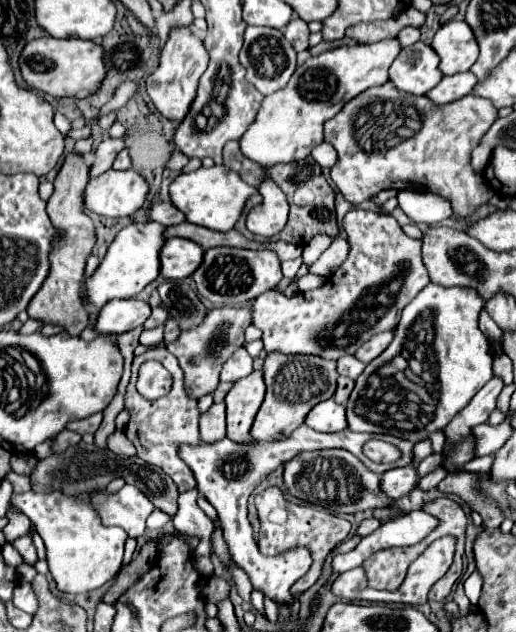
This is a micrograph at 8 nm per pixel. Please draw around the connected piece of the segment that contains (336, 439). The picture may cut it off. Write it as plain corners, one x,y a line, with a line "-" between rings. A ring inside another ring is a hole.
300,425
288,439
272,441
272,443
258,441
254,445
234,445
234,443
230,443
230,439
222,439
222,441
218,441
214,445
206,445
206,443
200,443
198,447
182,445
182,449
180,449
180,457
194,471
194,477
198,481
198,491
218,511
218,521
220,521
220,527
222,527
222,533
224,533
224,541
228,545
228,553
232,555
232,561
242,565
242,569
248,573
248,577
250,577
250,581
252,581
252,585
256,589
264,591
264,595
268,595
270,599
280,601
280,603
290,603
292,601
290,587
292,587
292,583
296,579
300,579
308,571
312,559
310,559
308,549
304,549
304,547
292,549
292,551
276,555
276,557
262,555
258,551
258,545
256,545
256,539
254,539
254,533
252,533
252,525
248,521
246,501
248,501
250,493
254,491
254,487
272,469
276,469
278,465
290,461
300,451
314,451
314,449
346,449
352,455
356,455
374,473
386,473
386,471
390,471
394,467
406,467
406,465
412,463
412,445
410,445
410,441
402,441
402,439
396,439
392,435
356,433
356,431
350,431
350,429
344,429
344,431
338,431
338,433
318,433
318,431
310,429
308,425
-
368,439
381,439
396,445
400,449
402,457
398,461
394,461
394,463
388,463
388,465
372,463
368,457
362,455
362,445

